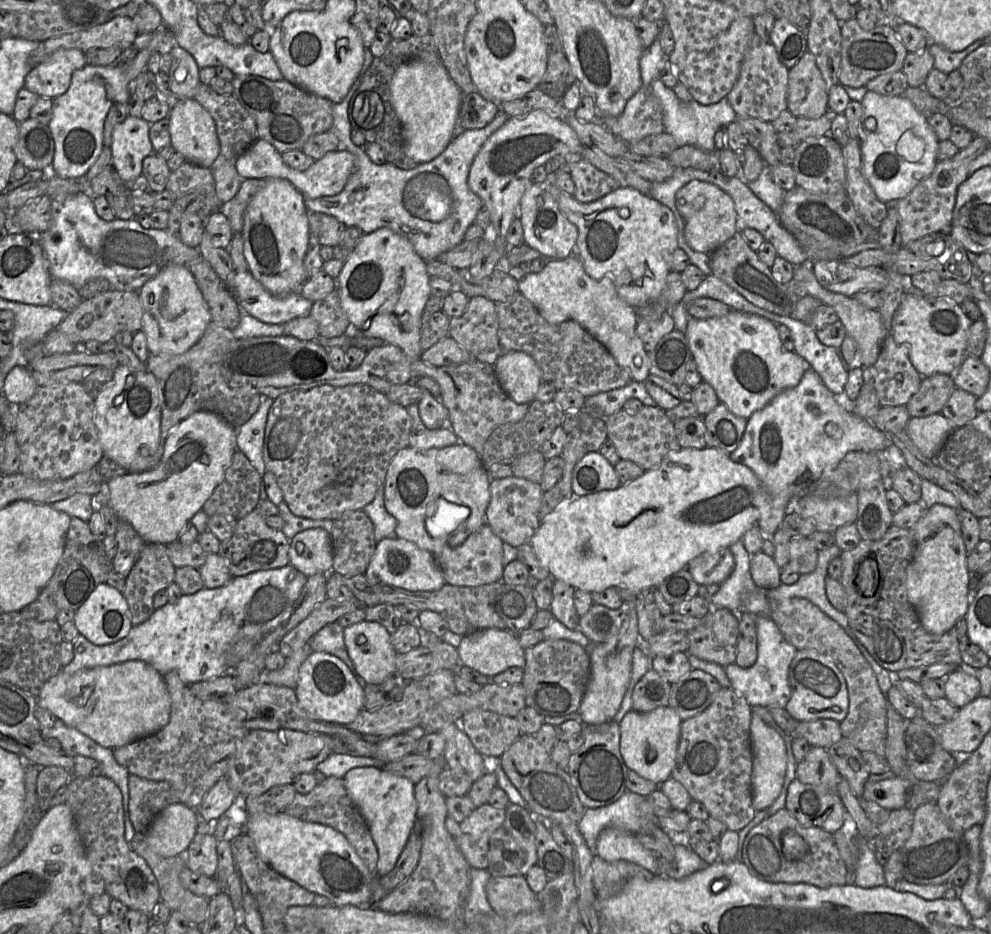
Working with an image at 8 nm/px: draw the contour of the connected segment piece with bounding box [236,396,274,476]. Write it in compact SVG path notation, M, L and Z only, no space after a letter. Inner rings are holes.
M261 396L261 404L254 415L236 430L236 448L255 467L259 475L266 471L263 461L263 442L270 407L274 399Z

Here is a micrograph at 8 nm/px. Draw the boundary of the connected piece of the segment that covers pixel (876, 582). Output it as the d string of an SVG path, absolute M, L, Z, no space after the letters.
M891 526L882 539L861 539L853 549L842 551L842 576L839 582L847 596L844 614L853 633L869 654L890 672L897 673L934 663L960 667L963 663L955 627L941 635L929 633L908 601L906 570L913 559L915 547L912 529Z

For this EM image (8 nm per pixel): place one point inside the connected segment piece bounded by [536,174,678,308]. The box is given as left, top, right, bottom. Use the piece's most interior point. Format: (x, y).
(626, 239)

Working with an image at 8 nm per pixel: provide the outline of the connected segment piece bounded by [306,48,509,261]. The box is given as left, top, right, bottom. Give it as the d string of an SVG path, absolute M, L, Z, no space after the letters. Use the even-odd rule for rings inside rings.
M364 48L360 73L345 98L333 104L333 124L328 131L338 138L338 151L345 150L354 155L355 170L340 193L308 201L306 208L309 213L320 212L334 216L347 227L360 228L363 234L379 228L389 228L407 238L425 261L435 260L460 244L465 232L474 223L483 202L468 186L470 167L483 144L509 117L503 110L499 110L494 120L484 128L465 130L453 138L436 158L414 168L401 169L388 162L375 164L362 146L352 142L352 126L349 120L349 102L373 58L369 48Z

